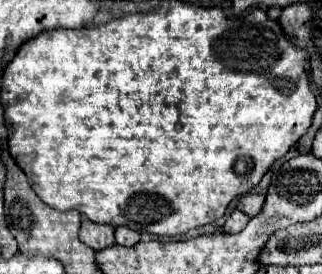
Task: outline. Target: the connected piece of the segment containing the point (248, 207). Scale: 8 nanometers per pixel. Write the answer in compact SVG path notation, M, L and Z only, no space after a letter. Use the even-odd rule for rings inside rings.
M259 193L243 195L243 197L239 199L239 203L237 203L237 209L243 211L243 213L247 213L247 215L251 215L251 217L255 217L255 215L261 211L263 201L265 201L265 197L259 195Z

